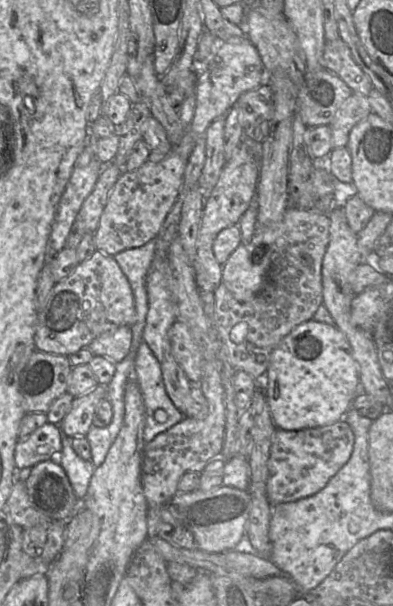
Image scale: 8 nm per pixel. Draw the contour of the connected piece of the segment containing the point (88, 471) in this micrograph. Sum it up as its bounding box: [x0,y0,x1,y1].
[57,432,94,501]

